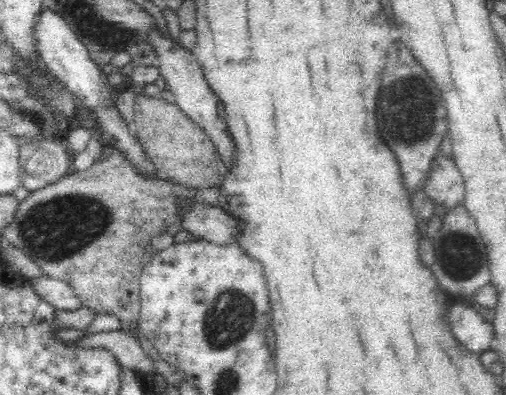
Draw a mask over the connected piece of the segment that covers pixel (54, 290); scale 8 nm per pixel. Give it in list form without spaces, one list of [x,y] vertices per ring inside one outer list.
[[[45,274],[27,279],[35,294],[55,309],[75,310],[82,306],[74,295],[74,290],[62,280],[51,278]]]

